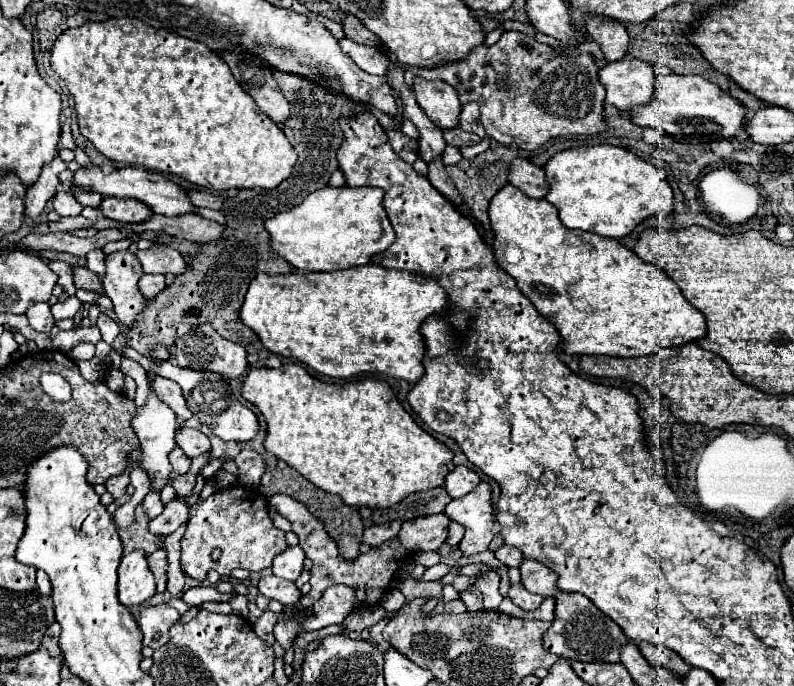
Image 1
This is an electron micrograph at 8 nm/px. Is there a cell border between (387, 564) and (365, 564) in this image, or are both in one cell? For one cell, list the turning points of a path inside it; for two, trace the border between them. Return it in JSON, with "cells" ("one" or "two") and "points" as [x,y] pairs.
{"cells":"one","points":[[377,559]]}

